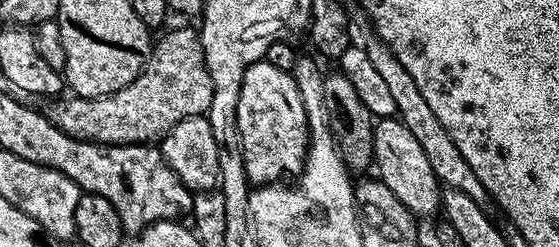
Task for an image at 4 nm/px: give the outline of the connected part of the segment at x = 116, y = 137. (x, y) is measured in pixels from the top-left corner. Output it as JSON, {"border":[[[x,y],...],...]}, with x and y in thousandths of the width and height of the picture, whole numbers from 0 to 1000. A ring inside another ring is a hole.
{"border":[[[340,113],[295,130],[270,190],[254,296],[234,316],[229,348],[179,397],[127,385],[125,405],[98,401],[81,425],[82,474],[138,567],[163,567],[166,583],[275,583],[329,478],[367,470],[379,429],[379,300],[372,300],[361,150]]]}

